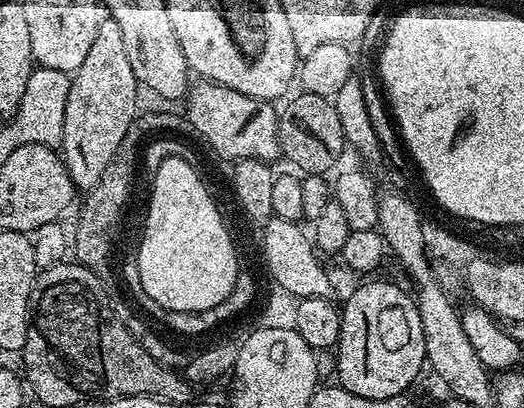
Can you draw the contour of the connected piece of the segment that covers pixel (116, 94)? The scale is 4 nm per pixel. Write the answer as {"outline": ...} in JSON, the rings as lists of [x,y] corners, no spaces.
{"outline":[[[114,20],[100,21],[99,31],[93,40],[93,48],[89,48],[89,53],[86,54],[85,61],[81,63],[81,68],[74,71],[71,87],[69,88],[69,100],[65,100],[65,132],[63,133],[61,155],[68,168],[69,176],[72,178],[72,184],[75,185],[76,191],[86,192],[92,190],[101,180],[101,176],[104,172],[111,167],[111,161],[115,159],[115,153],[119,150],[119,145],[125,140],[125,132],[129,132],[129,128],[135,123],[137,117],[135,105],[139,102],[139,93],[141,93],[141,87],[139,81],[133,76],[133,68],[129,64],[129,56],[125,52],[125,40],[121,37],[121,28]]]}

